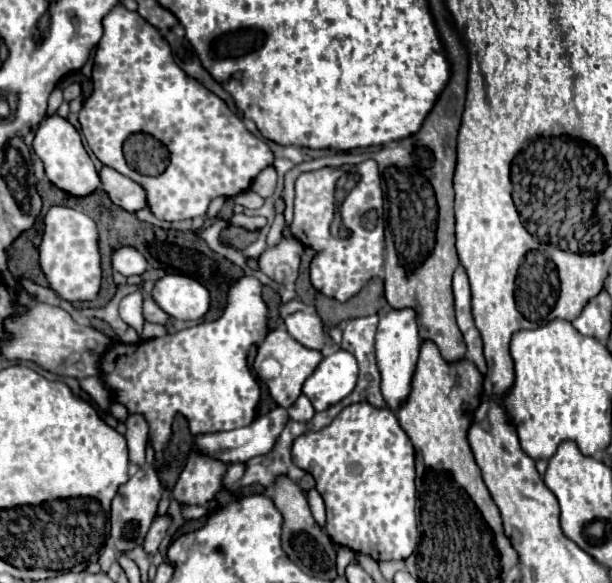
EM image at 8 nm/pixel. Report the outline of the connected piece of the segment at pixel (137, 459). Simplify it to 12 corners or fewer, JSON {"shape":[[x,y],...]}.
{"shape":[[142,415],[126,419],[130,463],[144,465],[148,423]]}

